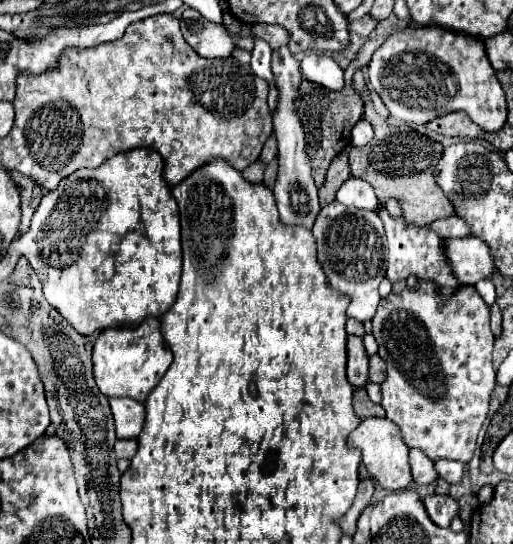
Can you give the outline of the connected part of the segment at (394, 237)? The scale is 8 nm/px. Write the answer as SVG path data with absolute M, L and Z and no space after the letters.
M385 208L379 210L379 218L383 220L387 244L389 244L389 266L387 266L387 278L391 282L405 280L409 274L415 274L421 280L433 280L441 286L443 296L451 296L459 282L449 272L449 266L443 256L443 238L439 238L431 228L427 226L415 226L405 222L403 218L391 218Z

